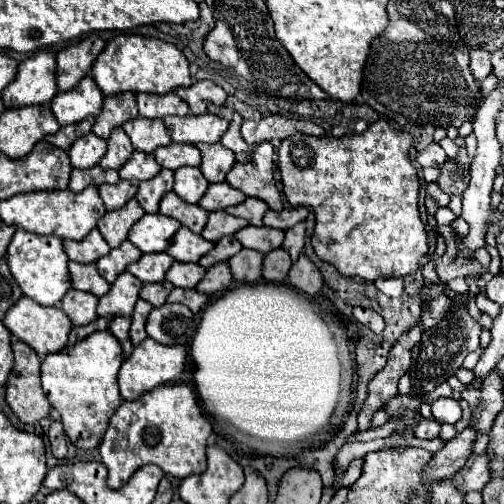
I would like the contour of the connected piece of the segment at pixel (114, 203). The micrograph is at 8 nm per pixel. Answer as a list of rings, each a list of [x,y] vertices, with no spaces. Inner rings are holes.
[[[120,181],[118,185],[102,185],[98,187],[100,197],[108,211],[124,207],[138,191],[138,181]]]

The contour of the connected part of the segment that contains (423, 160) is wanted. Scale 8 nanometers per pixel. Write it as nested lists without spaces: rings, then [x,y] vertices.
[[[432,143],[432,145],[426,147],[424,151],[420,151],[418,157],[416,157],[416,161],[418,161],[422,167],[438,167],[438,165],[442,165],[446,159],[448,159],[448,157],[446,157],[444,149],[442,149],[438,143]]]

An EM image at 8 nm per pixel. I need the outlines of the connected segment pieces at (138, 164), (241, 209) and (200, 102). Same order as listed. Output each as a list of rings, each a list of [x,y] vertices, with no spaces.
[[[134,151],[132,157],[128,159],[128,163],[118,171],[120,179],[138,179],[138,181],[148,181],[154,175],[158,175],[162,167],[156,163],[154,155],[150,153],[142,153],[142,151]]]
[[[248,197],[244,203],[240,205],[234,205],[234,207],[228,207],[226,209],[230,215],[234,217],[242,217],[246,219],[250,225],[262,225],[262,217],[264,213],[268,211],[268,205],[262,201],[262,199],[256,199],[256,197]]]
[[[196,81],[190,87],[176,89],[176,93],[178,93],[180,99],[184,99],[190,105],[192,115],[206,113],[208,101],[212,101],[216,105],[222,105],[228,97],[226,91],[222,87],[218,87],[216,83],[212,83],[212,81]]]

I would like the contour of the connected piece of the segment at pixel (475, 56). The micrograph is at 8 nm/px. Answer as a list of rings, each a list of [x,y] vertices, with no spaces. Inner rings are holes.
[[[472,49],[470,51],[470,69],[472,69],[472,73],[474,73],[474,77],[478,81],[482,81],[492,71],[492,67],[490,67],[490,55],[492,53],[482,51],[482,49]]]

